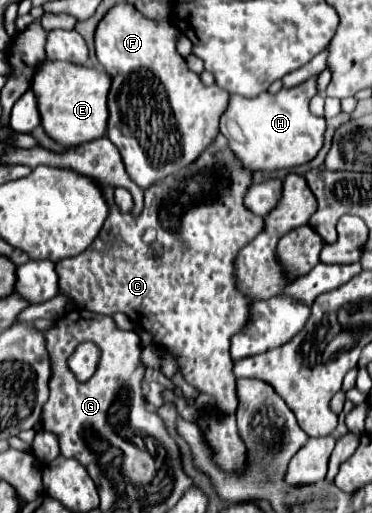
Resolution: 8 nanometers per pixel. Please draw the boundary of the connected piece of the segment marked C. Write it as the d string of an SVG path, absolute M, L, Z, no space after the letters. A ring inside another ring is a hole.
M220 132L220 134L216 136L216 140L186 168L186 174L166 176L166 178L158 180L156 184L152 184L150 188L144 190L144 210L142 210L138 216L134 216L134 214L130 214L130 212L122 212L122 210L116 206L116 202L114 202L114 192L112 192L112 188L104 188L104 186L102 186L102 192L104 192L104 198L106 198L106 202L108 202L110 214L108 214L108 218L106 218L100 234L98 234L98 236L94 238L94 242L92 242L82 254L78 254L76 258L64 258L64 260L56 262L56 274L58 274L60 294L64 294L64 296L68 296L70 300L74 300L76 306L80 304L80 308L90 310L90 312L96 312L96 314L108 314L108 316L110 316L112 312L118 310L118 312L124 312L132 322L134 322L134 318L136 318L136 324L134 324L134 326L144 328L146 332L150 332L152 340L154 340L156 344L164 346L164 348L174 356L174 360L176 360L176 364L178 364L180 374L184 376L184 380L186 380L190 386L194 386L198 392L210 394L210 396L216 400L218 408L224 410L224 412L236 412L236 404L238 404L238 400L236 400L236 376L232 374L232 358L230 358L230 352L228 352L228 348L230 348L230 338L244 328L244 324L246 324L246 320L248 320L250 304L252 304L250 298L242 296L242 294L234 288L234 280L232 280L232 260L234 260L234 256L238 254L238 250L240 250L242 246L246 246L250 240L254 240L254 238L264 230L264 218L252 214L252 212L244 206L244 196L246 196L246 192L248 192L248 188L250 188L250 184L252 184L252 178L254 178L254 172L248 170L248 168L244 168L244 164L238 160L238 156L236 156L236 154L232 152L232 148L228 146L226 136L222 136L222 132ZM174 212L184 212L182 222L180 222L180 228L178 228L176 234L174 234Z

